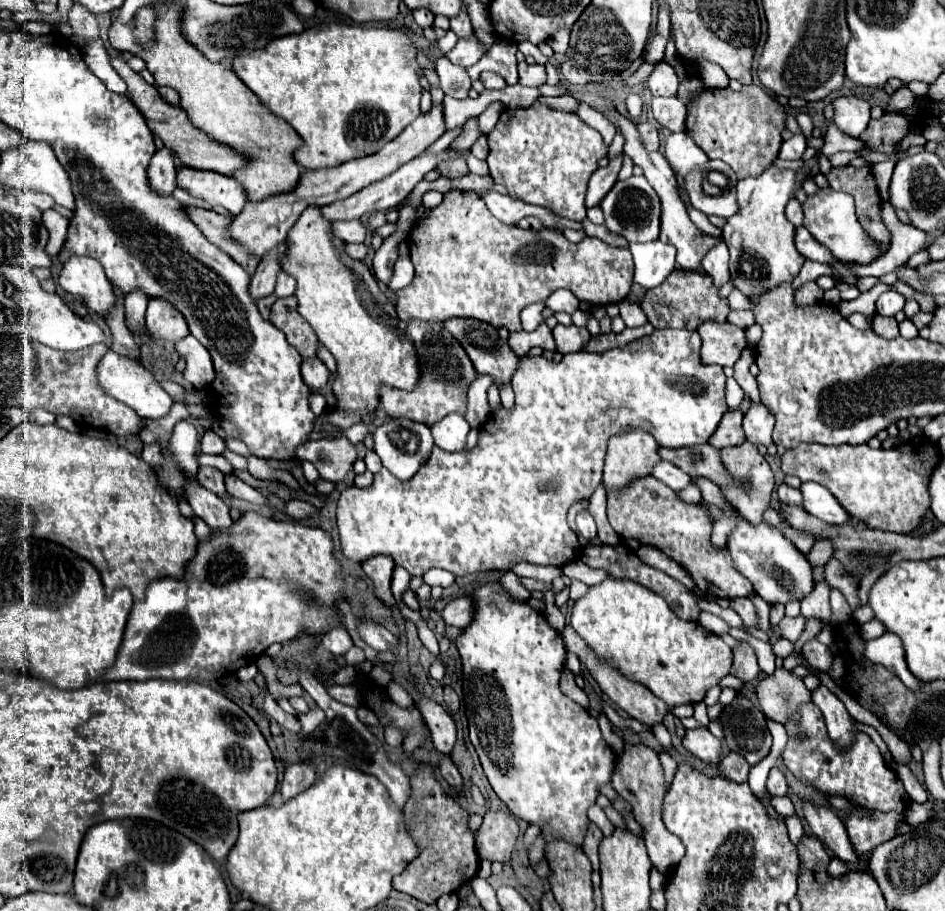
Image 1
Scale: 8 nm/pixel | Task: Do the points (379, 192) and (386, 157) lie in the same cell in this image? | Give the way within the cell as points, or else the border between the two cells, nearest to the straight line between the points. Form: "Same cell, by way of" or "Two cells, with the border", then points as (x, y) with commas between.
Two cells, with the border (352, 195), (361, 191), (364, 187), (369, 187), (384, 179), (384, 177), (391, 175), (391, 172), (396, 171), (404, 163), (414, 159)

